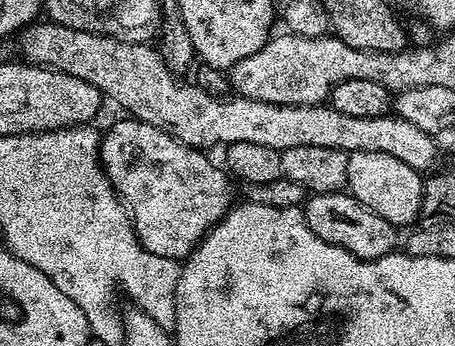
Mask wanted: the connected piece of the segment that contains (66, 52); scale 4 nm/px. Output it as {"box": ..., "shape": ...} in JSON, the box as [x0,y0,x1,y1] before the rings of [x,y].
{"box":[18,19,438,171],"shape":[[[47,19],[37,20],[35,23],[26,26],[25,29],[20,30],[18,34],[20,40],[20,53],[25,62],[30,65],[42,65],[51,67],[57,73],[65,73],[66,75],[74,75],[78,79],[82,79],[86,83],[90,83],[97,91],[105,98],[108,97],[112,101],[117,101],[122,108],[125,109],[129,118],[141,121],[142,123],[150,123],[150,127],[158,127],[158,131],[166,131],[166,135],[173,137],[175,141],[181,141],[184,145],[190,145],[194,149],[201,151],[211,150],[211,145],[220,145],[219,147],[227,147],[234,143],[258,143],[262,147],[274,147],[281,151],[289,149],[290,147],[334,147],[335,149],[342,150],[343,153],[350,154],[354,151],[382,151],[382,155],[394,155],[394,159],[402,159],[402,163],[406,163],[406,167],[414,167],[418,171],[425,171],[424,169],[431,170],[432,164],[436,161],[436,153],[438,154],[438,146],[433,141],[430,135],[426,135],[426,131],[422,131],[422,127],[418,127],[414,123],[410,123],[406,119],[397,117],[395,115],[385,115],[383,117],[363,117],[358,119],[355,115],[342,115],[342,111],[332,108],[331,104],[325,103],[322,105],[271,105],[270,103],[262,103],[255,101],[249,97],[241,97],[239,95],[229,96],[227,99],[223,97],[211,97],[206,91],[202,91],[194,83],[183,85],[183,80],[178,79],[177,74],[173,73],[168,65],[161,59],[159,52],[151,44],[145,43],[142,45],[132,45],[128,41],[117,41],[115,37],[103,37],[97,33],[87,33],[86,31],[74,31],[74,27],[62,27],[55,25],[53,21]]]}

